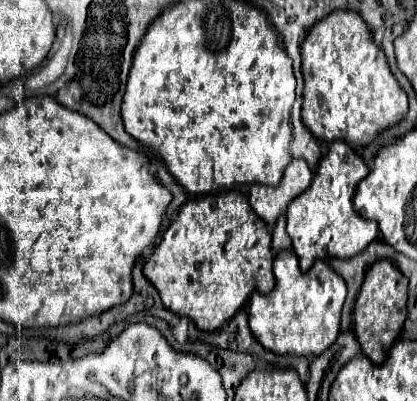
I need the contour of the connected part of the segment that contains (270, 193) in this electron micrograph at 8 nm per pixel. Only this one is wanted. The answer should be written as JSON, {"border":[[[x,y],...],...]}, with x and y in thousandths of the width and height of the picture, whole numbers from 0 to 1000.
{"border":[[[703,399],[683,419],[683,439],[664,464],[635,464],[635,459],[607,459],[597,469],[597,504],[612,534],[631,544],[645,564],[655,564],[674,529],[688,524],[693,504],[703,504],[707,489],[727,484],[751,449],[751,429],[727,399]]]}

